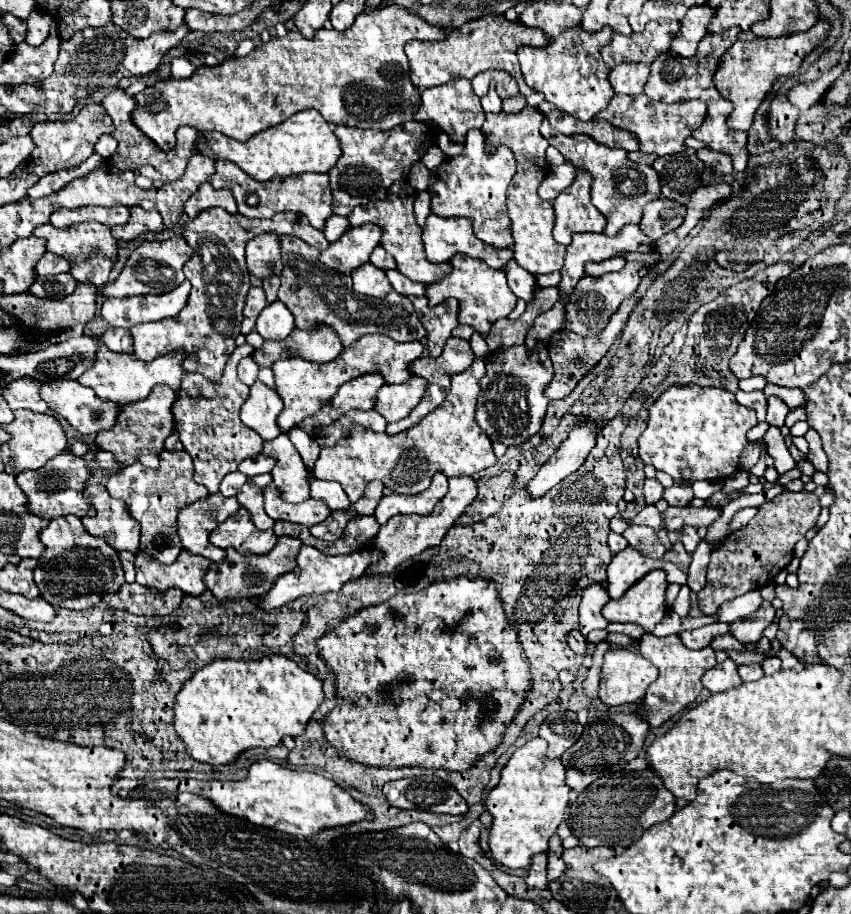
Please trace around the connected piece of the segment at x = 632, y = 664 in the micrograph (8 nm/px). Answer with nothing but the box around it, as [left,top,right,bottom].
[598,648,658,706]

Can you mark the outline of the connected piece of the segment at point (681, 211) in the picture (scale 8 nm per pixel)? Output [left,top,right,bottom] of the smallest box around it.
[640,198,686,242]

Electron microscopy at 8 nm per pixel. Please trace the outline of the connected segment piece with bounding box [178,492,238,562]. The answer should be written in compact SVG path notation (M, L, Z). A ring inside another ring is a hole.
M220 492L210 494L206 498L196 500L194 504L186 506L178 514L178 536L182 548L200 554L212 562L222 562L226 552L212 546L208 542L208 534L228 516L238 510L236 498L226 498Z

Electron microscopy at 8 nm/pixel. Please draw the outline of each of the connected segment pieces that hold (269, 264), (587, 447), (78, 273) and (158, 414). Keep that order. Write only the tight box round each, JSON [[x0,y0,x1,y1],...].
[[246,234,282,278],[526,422,596,500],[34,222,118,286],[94,384,176,464]]

